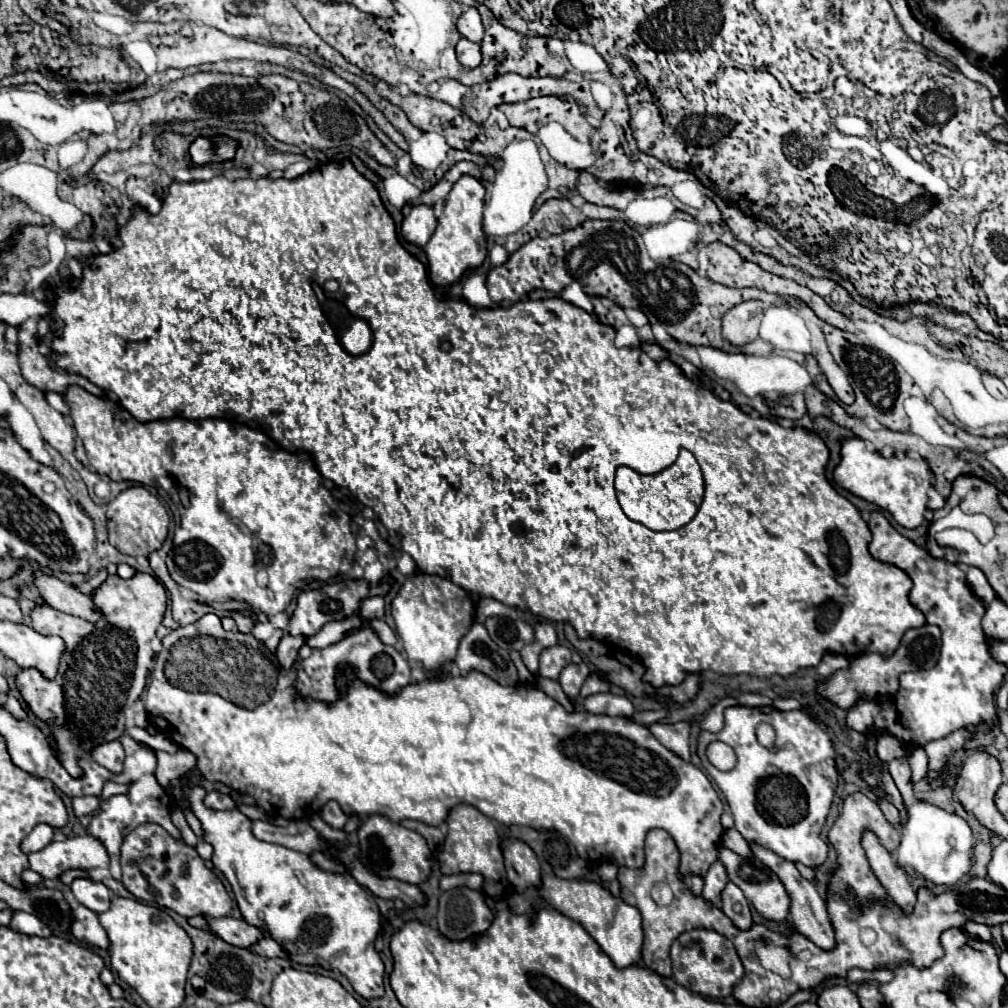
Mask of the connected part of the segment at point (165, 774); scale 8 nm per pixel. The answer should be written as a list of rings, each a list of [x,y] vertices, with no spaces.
[[[180,748],[176,754],[166,754],[166,752],[156,752],[158,756],[158,766],[154,770],[154,776],[160,786],[166,786],[170,780],[182,778],[188,770],[196,766],[194,756],[186,752],[186,748]]]

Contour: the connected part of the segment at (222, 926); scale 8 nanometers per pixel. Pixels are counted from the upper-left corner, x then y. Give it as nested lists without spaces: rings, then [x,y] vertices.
[[[204,916],[208,922],[208,928],[222,938],[224,942],[232,944],[232,946],[242,946],[248,948],[250,944],[254,944],[254,940],[260,940],[262,936],[266,936],[266,932],[262,932],[260,928],[254,928],[250,924],[246,924],[244,920],[236,920],[232,916],[222,916],[222,918],[208,918]]]

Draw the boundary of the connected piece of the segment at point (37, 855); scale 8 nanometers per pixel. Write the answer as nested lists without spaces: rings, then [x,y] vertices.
[[[92,834],[66,838],[62,842],[50,842],[46,848],[28,854],[30,868],[42,878],[58,878],[70,868],[108,868],[110,860],[104,844]]]

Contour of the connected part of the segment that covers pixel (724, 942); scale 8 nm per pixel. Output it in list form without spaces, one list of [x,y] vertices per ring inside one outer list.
[[[696,928],[680,934],[672,944],[670,958],[672,958],[674,980],[690,988],[690,992],[710,1000],[722,1000],[730,996],[744,976],[744,966],[736,954],[734,944],[726,936],[706,928]]]

